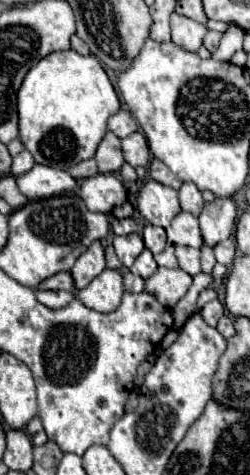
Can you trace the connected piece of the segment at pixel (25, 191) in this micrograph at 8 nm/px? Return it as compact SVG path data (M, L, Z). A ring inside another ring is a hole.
M35 164L27 174L17 178L17 186L23 196L29 200L51 198L75 188L75 178L61 168L51 168L43 164Z

